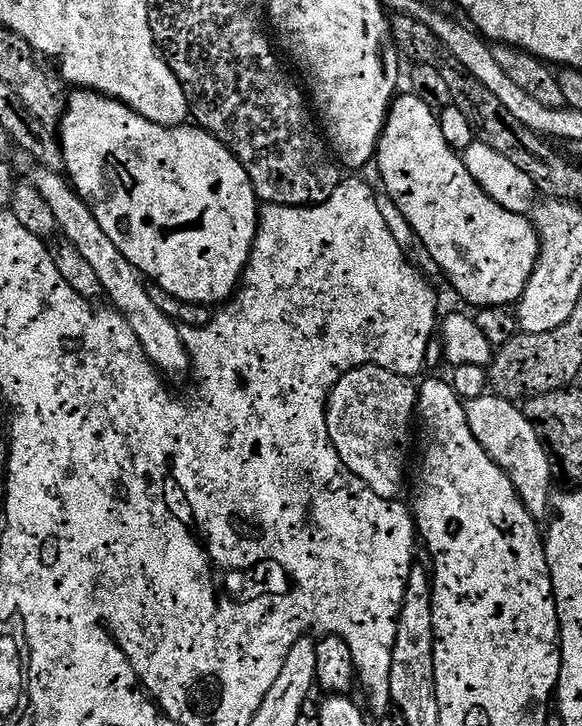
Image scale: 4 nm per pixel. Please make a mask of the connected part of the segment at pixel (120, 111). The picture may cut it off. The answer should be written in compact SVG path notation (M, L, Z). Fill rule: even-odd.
M76 90L64 107L58 139L72 187L141 277L186 302L220 306L231 301L252 254L248 244L248 188L252 183L236 155L217 136L199 126L167 128L142 118L121 100Z

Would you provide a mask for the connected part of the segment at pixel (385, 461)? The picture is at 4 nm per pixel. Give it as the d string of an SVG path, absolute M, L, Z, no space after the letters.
M376 364L350 370L334 386L328 399L326 422L338 458L378 498L395 500L404 488L408 451L412 448L412 424L414 428L418 416L417 399L417 385L409 377L382 370Z

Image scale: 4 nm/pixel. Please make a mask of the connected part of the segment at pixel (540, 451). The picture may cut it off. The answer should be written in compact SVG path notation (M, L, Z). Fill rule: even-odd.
M495 394L487 395L464 400L470 430L474 430L474 438L478 438L482 450L486 450L486 454L490 454L490 458L494 458L494 462L498 462L498 466L508 475L510 482L514 482L514 490L518 490L526 510L530 510L538 522L543 521L549 515L554 499L552 460L534 426L526 418L523 407Z

